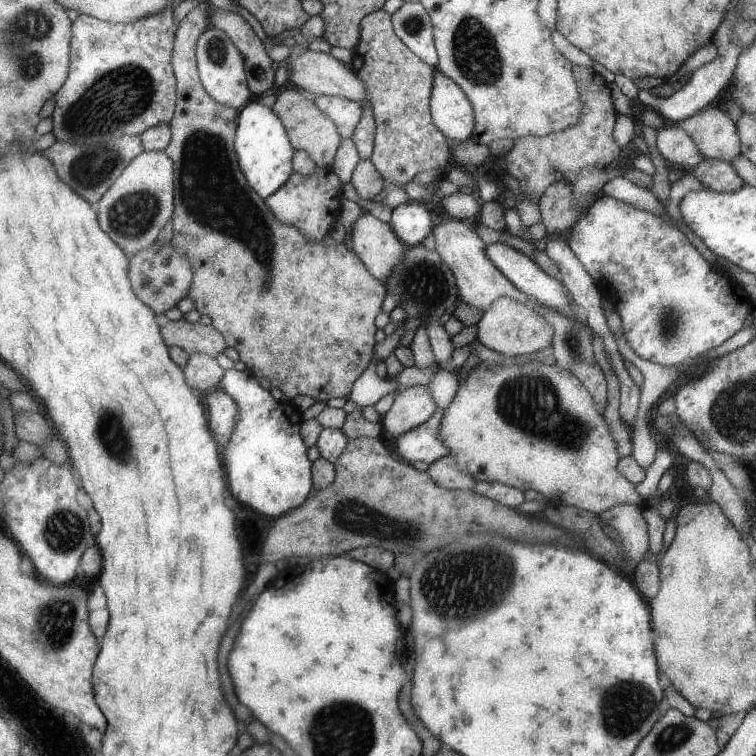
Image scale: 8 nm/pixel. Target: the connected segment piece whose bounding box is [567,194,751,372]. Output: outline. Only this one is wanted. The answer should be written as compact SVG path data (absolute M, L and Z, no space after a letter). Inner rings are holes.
M600 194L578 218L567 237L586 272L618 310L627 343L640 358L664 366L682 365L680 372L683 372L694 364L695 358L704 356L744 328L751 300L744 296L744 290L730 273L714 268L702 258L672 220Z

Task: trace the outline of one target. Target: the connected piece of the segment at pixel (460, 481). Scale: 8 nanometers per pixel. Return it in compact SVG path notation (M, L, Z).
M446 455L429 464L427 473L430 475L430 478L434 479L434 482L438 483L439 487L446 490L460 489L467 491L474 488L477 483L470 474L464 474L458 468L452 455Z

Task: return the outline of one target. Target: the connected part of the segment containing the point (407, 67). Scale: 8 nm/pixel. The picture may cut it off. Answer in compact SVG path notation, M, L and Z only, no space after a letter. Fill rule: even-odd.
M382 10L367 14L361 21L361 40L353 49L353 58L351 61L353 71L366 84L368 90L368 101L372 105L372 112L375 116L375 143L372 151L371 161L376 170L384 178L384 188L386 196L380 202L384 208L398 208L408 202L408 196L402 186L406 186L412 178L419 172L425 170L445 171L446 164L450 158L450 146L446 142L445 134L438 130L432 117L432 100L434 76L438 74L437 67L431 67L401 38L398 38L393 29L393 19L388 12Z

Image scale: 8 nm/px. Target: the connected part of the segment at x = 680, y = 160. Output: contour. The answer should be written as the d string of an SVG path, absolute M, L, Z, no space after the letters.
M662 128L657 131L656 148L669 163L689 170L704 159L697 143L682 128Z

